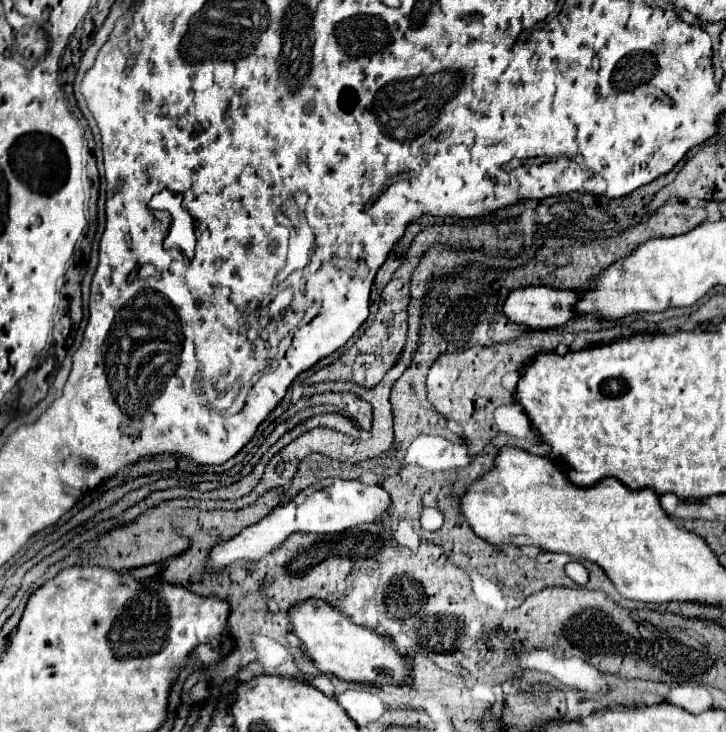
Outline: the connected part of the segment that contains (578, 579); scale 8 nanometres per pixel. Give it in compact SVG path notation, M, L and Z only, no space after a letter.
M577 561L567 563L565 571L567 571L567 575L569 575L569 577L571 577L575 583L579 583L579 585L585 585L585 583L587 583L587 579L589 579L587 569L585 569L581 563L577 563Z

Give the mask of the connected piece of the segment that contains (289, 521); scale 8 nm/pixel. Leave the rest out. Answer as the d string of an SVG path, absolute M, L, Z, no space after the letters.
M325 479L325 481L321 481L321 485L317 485L315 493L309 493L309 491L311 491L311 487L307 487L299 495L295 495L295 499L291 499L289 503L273 509L273 513L269 513L263 521L249 525L237 537L223 541L217 549L213 549L211 557L209 557L211 573L231 565L231 561L237 561L237 559L251 559L251 561L261 559L267 553L271 553L275 547L279 547L295 531L337 533L337 531L351 529L355 525L375 523L391 507L391 497L383 487L367 485L367 483L361 483L359 479L353 479L353 481Z

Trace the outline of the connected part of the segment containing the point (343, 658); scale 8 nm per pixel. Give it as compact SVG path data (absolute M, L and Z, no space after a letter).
M309 599L291 609L293 633L301 639L305 651L323 673L333 673L343 681L371 683L371 685L407 685L411 677L411 663L401 651L375 631L351 623L335 607L325 601Z

